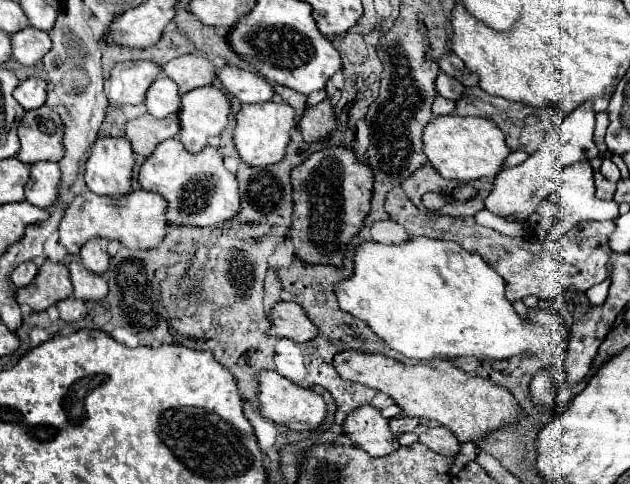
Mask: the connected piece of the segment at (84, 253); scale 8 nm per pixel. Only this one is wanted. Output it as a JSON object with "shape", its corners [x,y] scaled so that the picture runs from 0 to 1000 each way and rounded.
{"shape":[[[143,494],[140,502],[133,502],[133,510],[127,514],[127,539],[137,556],[143,556],[146,564],[165,564],[171,556],[175,543],[175,527],[168,523],[171,498],[165,494]]]}

